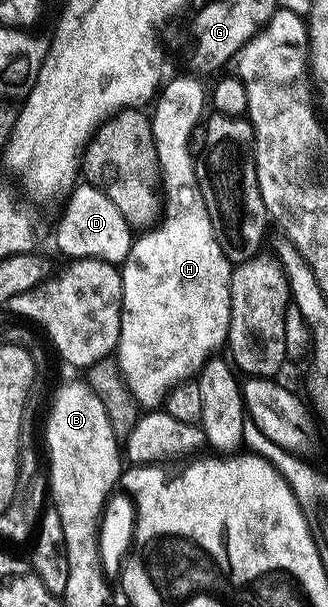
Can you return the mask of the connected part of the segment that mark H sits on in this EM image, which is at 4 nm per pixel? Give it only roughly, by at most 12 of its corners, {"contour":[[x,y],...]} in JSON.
{"contour":[[168,78],[149,118],[161,222],[122,263],[117,362],[155,409],[224,350],[233,265]]}

